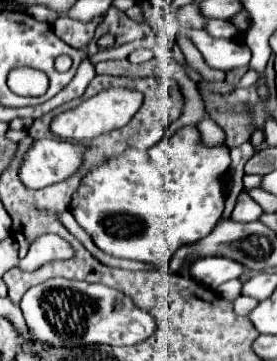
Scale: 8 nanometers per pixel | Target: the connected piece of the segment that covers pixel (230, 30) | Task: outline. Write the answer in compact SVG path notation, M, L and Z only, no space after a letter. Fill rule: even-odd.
M209 19L207 21L207 33L211 37L235 37L237 35L237 27L229 21L221 21L221 19Z

